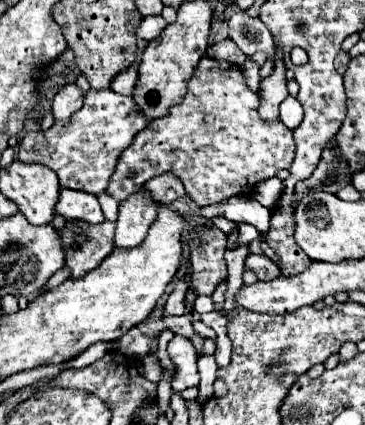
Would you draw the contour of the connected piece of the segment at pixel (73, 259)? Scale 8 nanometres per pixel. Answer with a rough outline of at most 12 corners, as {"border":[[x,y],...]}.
{"border":[[89,224],[82,244],[64,232],[64,268],[82,278],[114,249],[114,224]]}

